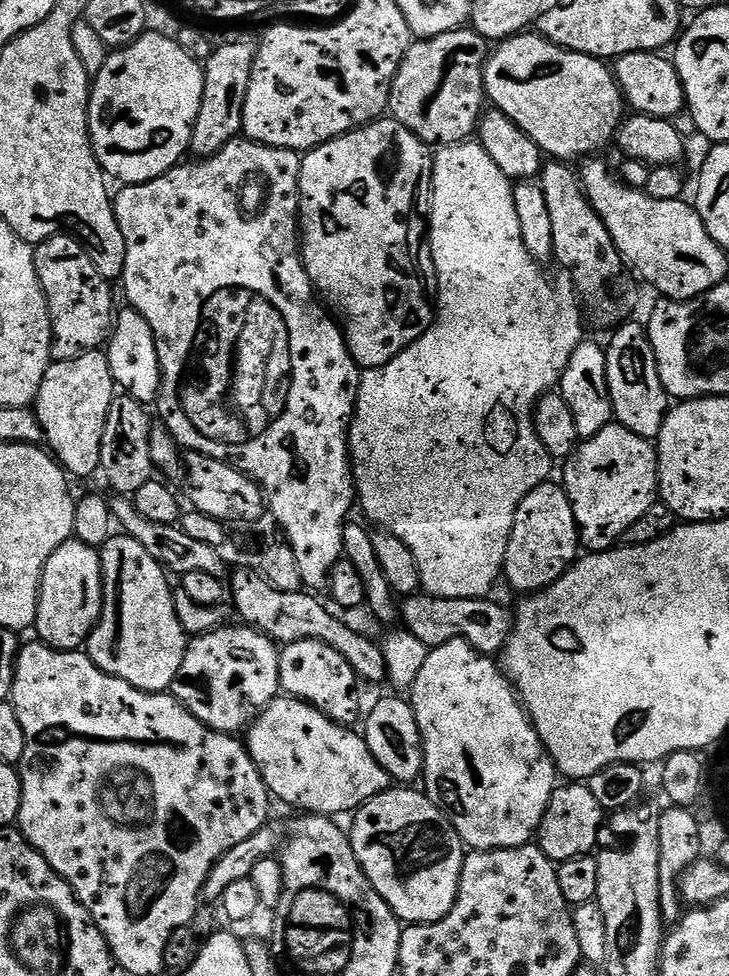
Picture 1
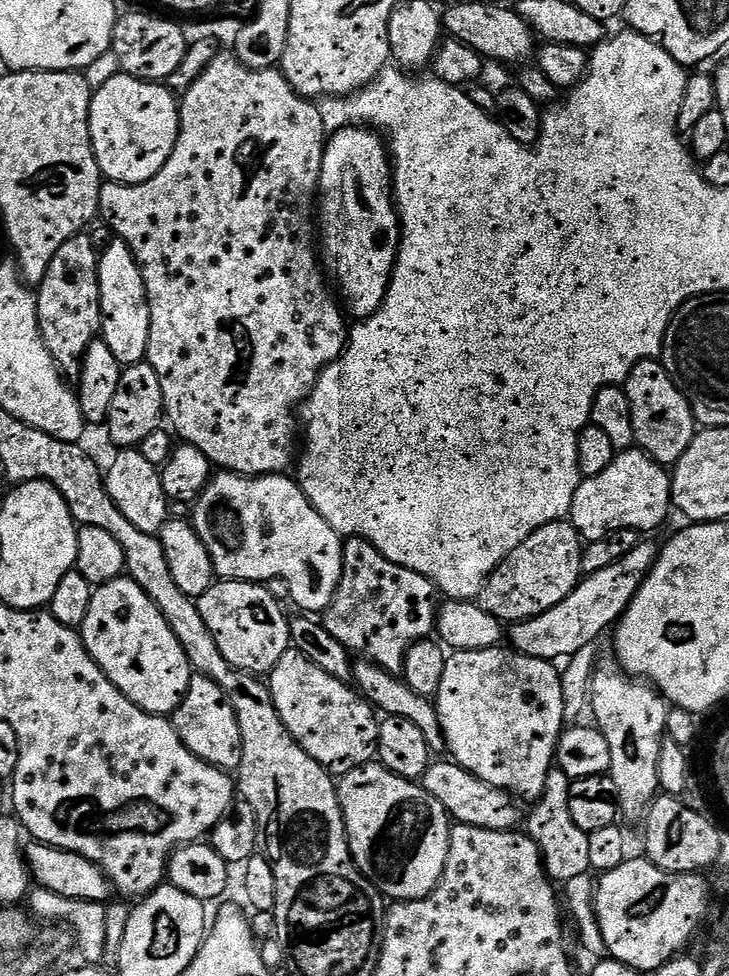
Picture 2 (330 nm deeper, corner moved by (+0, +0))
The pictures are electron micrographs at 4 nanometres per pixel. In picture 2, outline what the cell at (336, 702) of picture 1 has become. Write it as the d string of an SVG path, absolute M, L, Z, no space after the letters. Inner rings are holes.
M289 647L288 652L278 658L266 683L288 733L333 777L345 776L377 755L380 726L372 705L355 687L314 666L297 648Z

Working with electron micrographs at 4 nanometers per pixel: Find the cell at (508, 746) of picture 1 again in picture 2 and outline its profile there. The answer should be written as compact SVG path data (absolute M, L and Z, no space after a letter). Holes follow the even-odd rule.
M504 646L452 652L446 670L442 670L442 686L438 686L434 697L442 734L446 738L447 755L467 772L501 792L516 798L525 796L529 802L537 801L543 794L547 772L554 767L556 744L566 728L560 676L561 669L553 661L530 658Z

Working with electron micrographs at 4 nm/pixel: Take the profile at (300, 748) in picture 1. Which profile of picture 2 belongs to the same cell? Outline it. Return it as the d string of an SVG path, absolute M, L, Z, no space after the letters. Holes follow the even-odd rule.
M440 758L437 762L429 763L422 777L422 787L430 798L438 798L442 806L448 811L449 817L455 823L469 824L475 828L498 830L499 832L513 831L521 823L522 812L516 809L517 801L509 798L499 788L482 782L474 774L466 771L462 765L448 758Z

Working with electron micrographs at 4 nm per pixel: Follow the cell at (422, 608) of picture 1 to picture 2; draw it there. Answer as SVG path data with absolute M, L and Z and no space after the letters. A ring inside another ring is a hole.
M637 542L634 550L630 550L626 558L614 562L614 566L606 566L606 570L598 570L598 574L584 576L575 590L566 598L562 598L562 602L558 602L558 606L532 616L529 620L515 621L510 628L511 651L521 652L530 658L560 662L576 655L582 646L599 641L600 635L608 627L609 631L623 616L634 594L638 594L642 582L654 566L657 555L657 545Z

